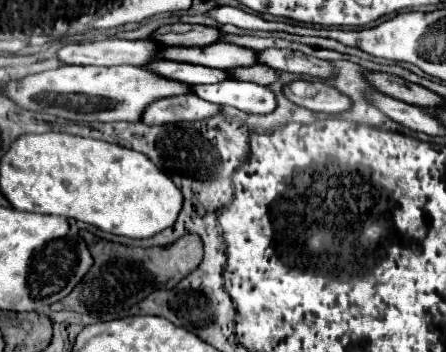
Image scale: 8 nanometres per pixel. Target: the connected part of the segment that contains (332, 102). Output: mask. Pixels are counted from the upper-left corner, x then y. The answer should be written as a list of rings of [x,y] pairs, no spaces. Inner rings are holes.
[[[295,81],[285,85],[285,95],[305,109],[323,113],[343,113],[353,105],[345,93],[321,81]]]

